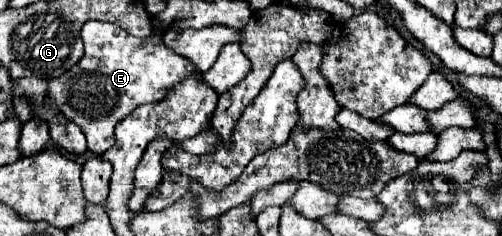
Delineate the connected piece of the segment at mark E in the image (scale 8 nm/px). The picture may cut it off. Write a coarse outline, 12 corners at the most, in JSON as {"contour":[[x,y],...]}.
{"contour":[[88,20],[84,58],[48,80],[88,150],[114,126],[202,80],[160,34]]}

